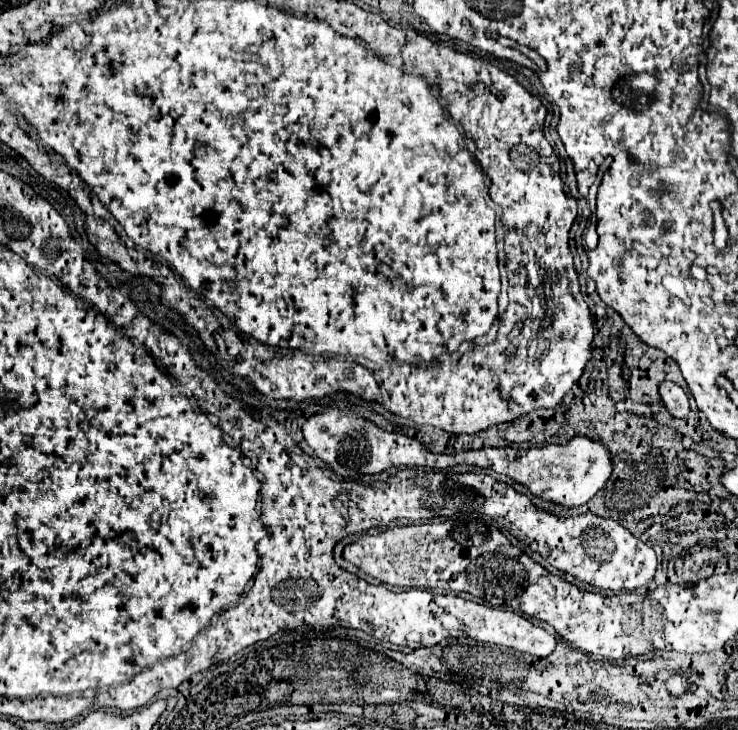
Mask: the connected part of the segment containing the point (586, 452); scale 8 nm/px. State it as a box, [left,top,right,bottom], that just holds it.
[495,437,611,509]

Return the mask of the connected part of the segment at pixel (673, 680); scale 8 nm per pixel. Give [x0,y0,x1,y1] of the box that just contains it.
[665,675,691,697]

